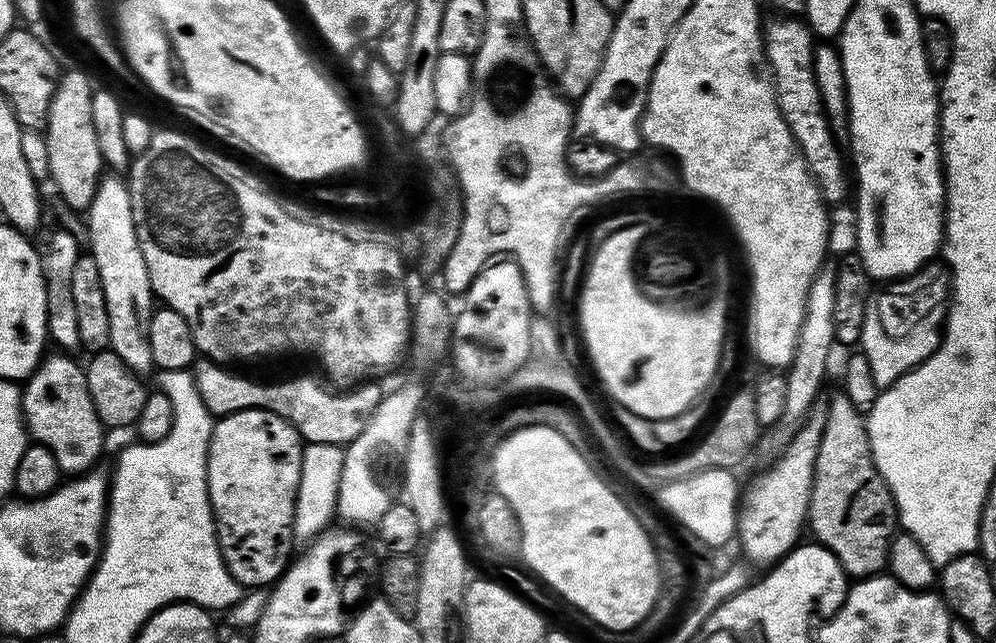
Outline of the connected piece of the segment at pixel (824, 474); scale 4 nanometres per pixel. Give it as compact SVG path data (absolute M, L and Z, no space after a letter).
M837 394L826 404L826 426L822 434L822 442L818 446L816 469L812 479L812 499L808 501L807 523L812 524L812 532L817 541L828 549L837 560L839 567L852 578L875 576L885 571L888 561L889 545L898 528L896 506L892 499L892 491L885 484L876 463L872 460L872 447L868 441L868 429L861 409L850 402L850 398Z

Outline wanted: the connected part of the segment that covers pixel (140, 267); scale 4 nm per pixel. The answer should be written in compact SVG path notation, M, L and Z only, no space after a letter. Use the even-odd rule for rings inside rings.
M106 174L101 177L96 184L91 206L86 210L89 251L98 265L99 278L102 279L103 293L106 295L110 334L115 338L114 351L120 357L132 361L138 359L140 355L143 357L148 350L146 335L149 318L154 311L154 303L152 304L154 293L149 270L146 268L145 258L137 240L137 231L134 230L127 183L121 177L118 179L114 176L117 175Z

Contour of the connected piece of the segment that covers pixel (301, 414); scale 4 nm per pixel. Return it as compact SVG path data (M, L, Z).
M294 378L264 389L260 402L269 411L291 421L307 443L344 446L364 430L371 414L383 398L383 389L380 390L376 384L379 383L368 382L349 391L352 393L340 396L328 392L310 378Z

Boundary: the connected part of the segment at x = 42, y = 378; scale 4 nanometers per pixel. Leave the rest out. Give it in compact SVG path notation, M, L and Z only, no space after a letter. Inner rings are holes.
M56 354L60 356L45 355L35 372L28 377L22 388L22 411L26 431L33 441L50 450L58 462L61 473L83 474L93 467L92 464L100 456L104 448L104 434L106 428L101 424L98 414L95 412L95 404L87 388L85 369L72 361L73 357L68 354Z

